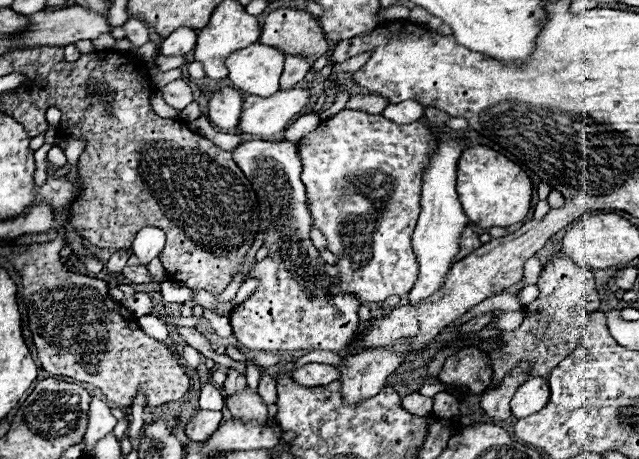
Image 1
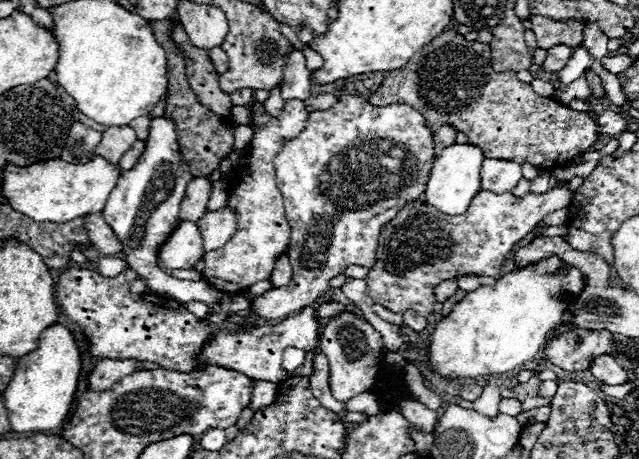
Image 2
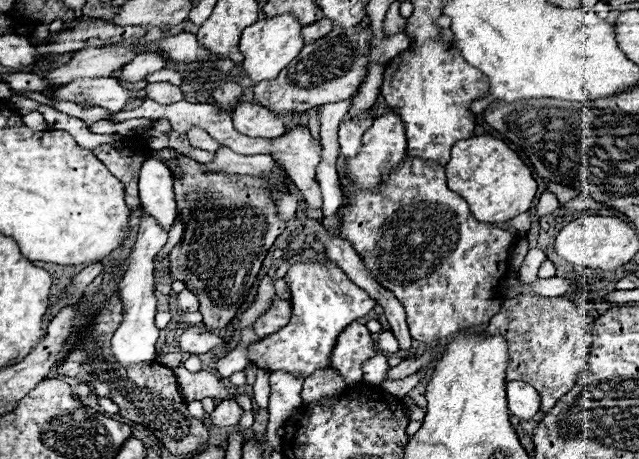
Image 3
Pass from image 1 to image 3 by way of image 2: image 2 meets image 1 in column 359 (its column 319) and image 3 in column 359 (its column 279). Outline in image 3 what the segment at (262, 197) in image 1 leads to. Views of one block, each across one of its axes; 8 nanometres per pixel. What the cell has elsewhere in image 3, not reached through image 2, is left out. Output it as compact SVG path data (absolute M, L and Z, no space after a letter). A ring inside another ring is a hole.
M354 322L336 340L332 352L332 368L340 372L348 386L356 386L362 382L362 364L376 354L378 350L372 334L364 324Z

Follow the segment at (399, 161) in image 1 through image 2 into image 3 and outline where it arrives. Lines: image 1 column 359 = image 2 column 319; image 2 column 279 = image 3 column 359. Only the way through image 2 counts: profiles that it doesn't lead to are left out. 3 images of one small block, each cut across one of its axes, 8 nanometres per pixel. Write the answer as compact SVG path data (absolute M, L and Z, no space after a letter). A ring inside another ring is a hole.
M392 110L376 116L372 126L362 136L362 144L362 152L356 156L356 160L350 160L350 180L354 182L352 188L374 188L374 184L380 184L386 178L386 174L394 170L406 156L404 122ZM330 260L326 266L318 262L294 264L286 274L286 282L290 284L292 294L292 318L278 332L262 338L260 342L254 342L248 348L248 358L258 368L284 370L292 376L304 378L314 374L316 370L330 368L330 354L340 332L354 320L368 314L376 302L370 296L366 296L366 292L362 292Z

